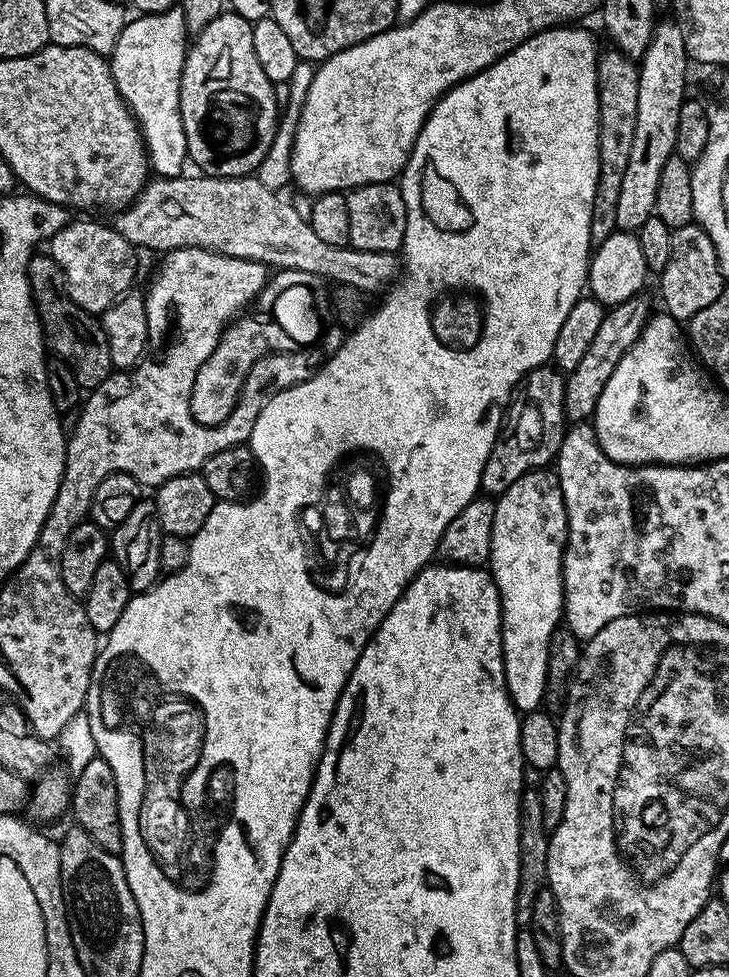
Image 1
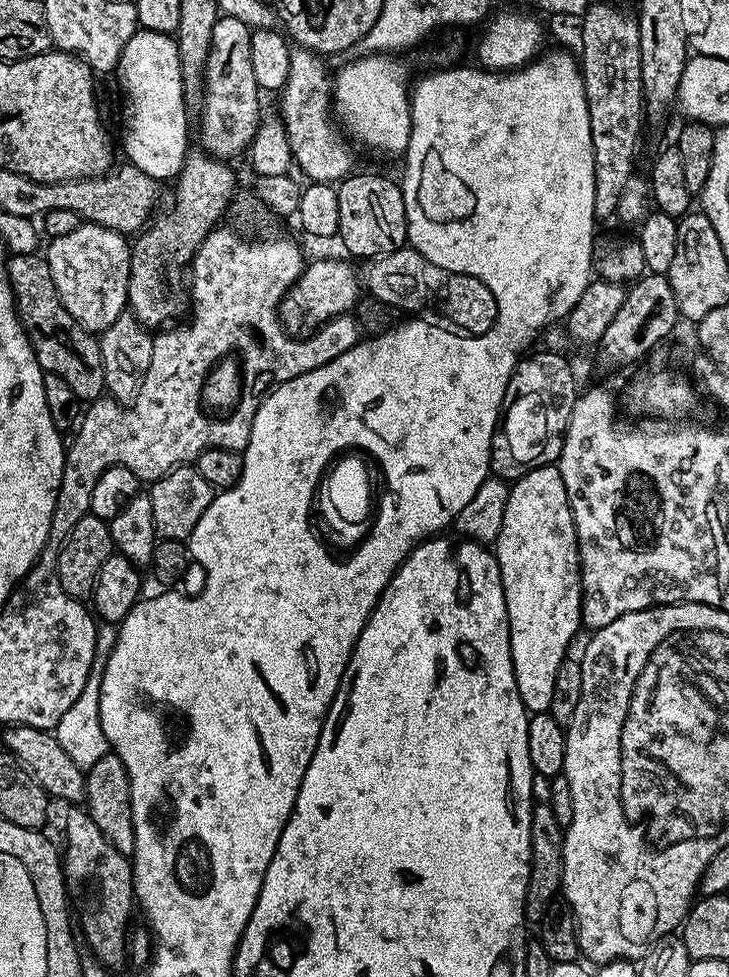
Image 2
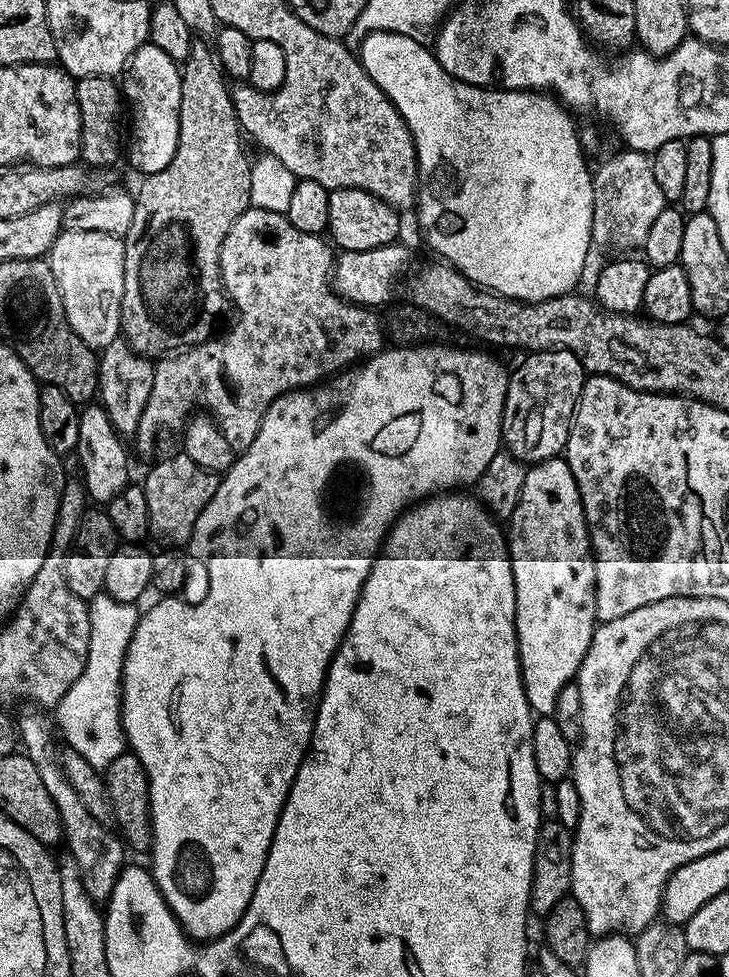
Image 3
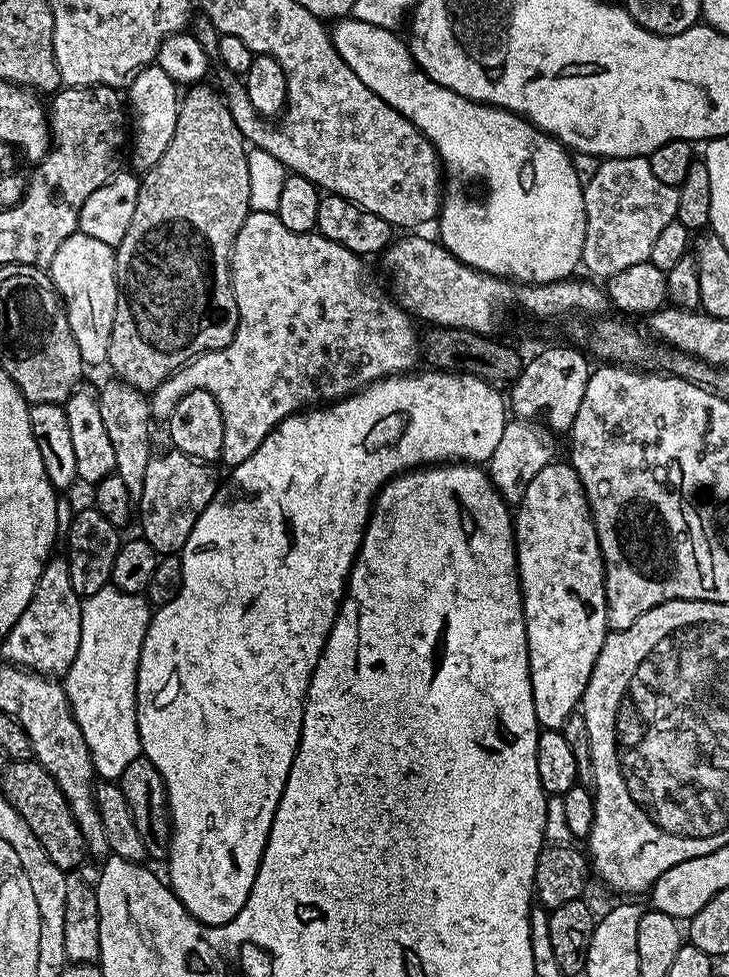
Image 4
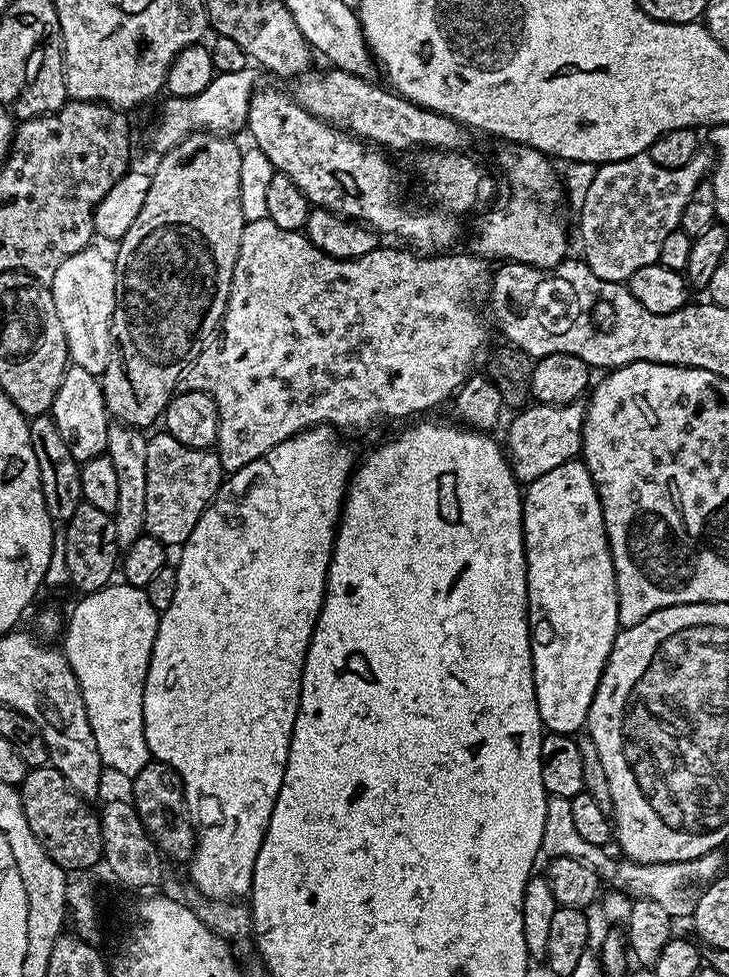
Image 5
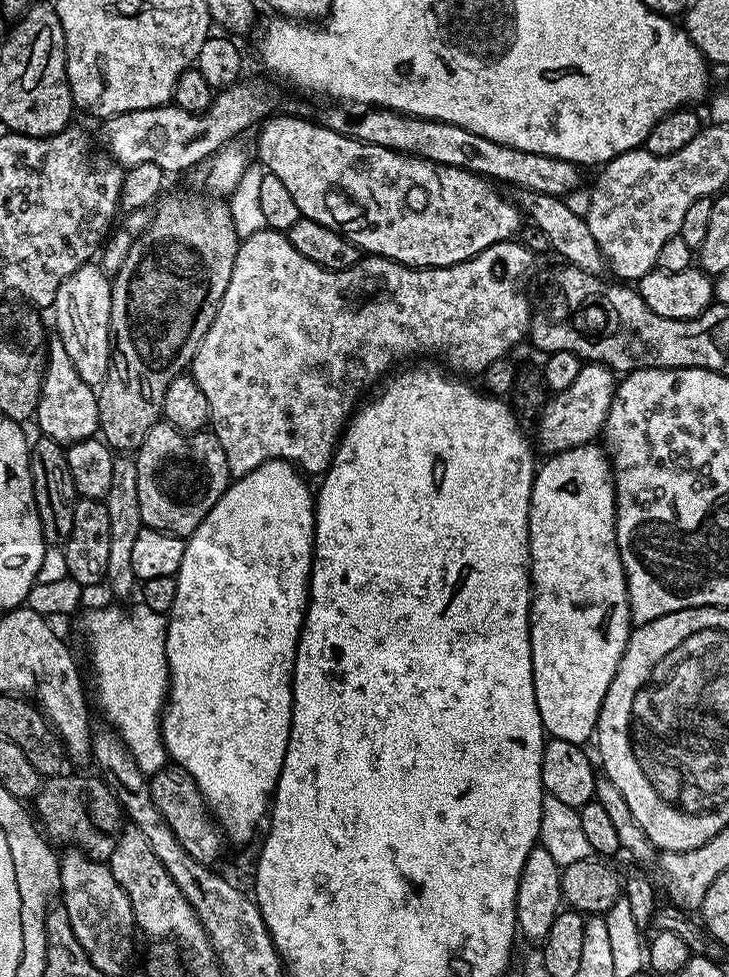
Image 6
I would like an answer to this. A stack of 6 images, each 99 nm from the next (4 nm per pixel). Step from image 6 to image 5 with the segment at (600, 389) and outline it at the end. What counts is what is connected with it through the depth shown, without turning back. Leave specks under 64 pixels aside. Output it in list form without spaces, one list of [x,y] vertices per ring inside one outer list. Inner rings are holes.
[[[529,403],[519,409],[516,416],[508,424],[508,444],[506,440],[506,455],[512,465],[512,474],[527,486],[533,480],[542,478],[542,474],[554,470],[554,466],[562,466],[562,462],[575,460],[581,455],[580,439],[584,429],[583,403],[542,404]]]

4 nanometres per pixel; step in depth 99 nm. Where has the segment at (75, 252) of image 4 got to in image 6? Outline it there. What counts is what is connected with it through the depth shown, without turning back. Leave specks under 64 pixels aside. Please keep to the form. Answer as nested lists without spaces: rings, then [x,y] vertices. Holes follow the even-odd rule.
[[[99,263],[83,264],[70,278],[62,282],[56,295],[55,335],[62,342],[78,378],[93,386],[104,383],[108,368],[112,364],[112,331],[110,330],[110,302],[112,301],[112,280],[99,268]]]

